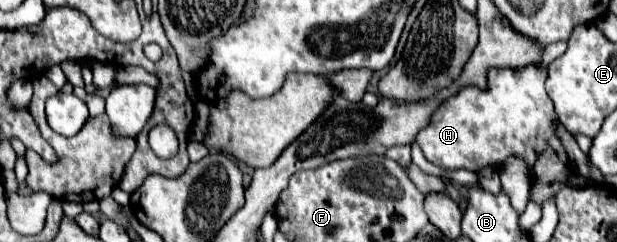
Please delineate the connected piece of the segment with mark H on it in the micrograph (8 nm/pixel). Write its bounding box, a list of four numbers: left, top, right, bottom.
[417,65,569,205]

